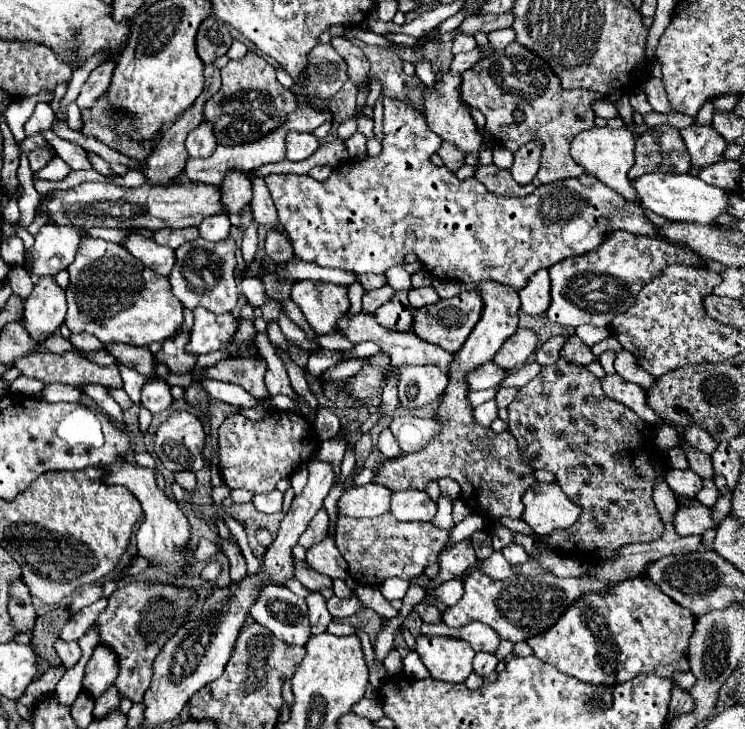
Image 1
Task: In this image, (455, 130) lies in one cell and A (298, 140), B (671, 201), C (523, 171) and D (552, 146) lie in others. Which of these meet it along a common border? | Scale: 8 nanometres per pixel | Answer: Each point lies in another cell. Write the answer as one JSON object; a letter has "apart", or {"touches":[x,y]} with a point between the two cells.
{"A":"apart","B":"apart","C":"apart","D":{"touches":[461,91]}}

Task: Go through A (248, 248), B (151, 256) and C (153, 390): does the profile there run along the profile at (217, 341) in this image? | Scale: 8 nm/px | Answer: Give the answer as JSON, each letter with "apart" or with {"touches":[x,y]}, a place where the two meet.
{"A":"apart","B":"apart","C":"apart"}

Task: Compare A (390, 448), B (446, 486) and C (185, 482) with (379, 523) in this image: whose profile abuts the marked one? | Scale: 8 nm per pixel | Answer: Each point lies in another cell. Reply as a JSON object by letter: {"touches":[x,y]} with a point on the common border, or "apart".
{"A":"apart","B":"apart","C":"apart"}

